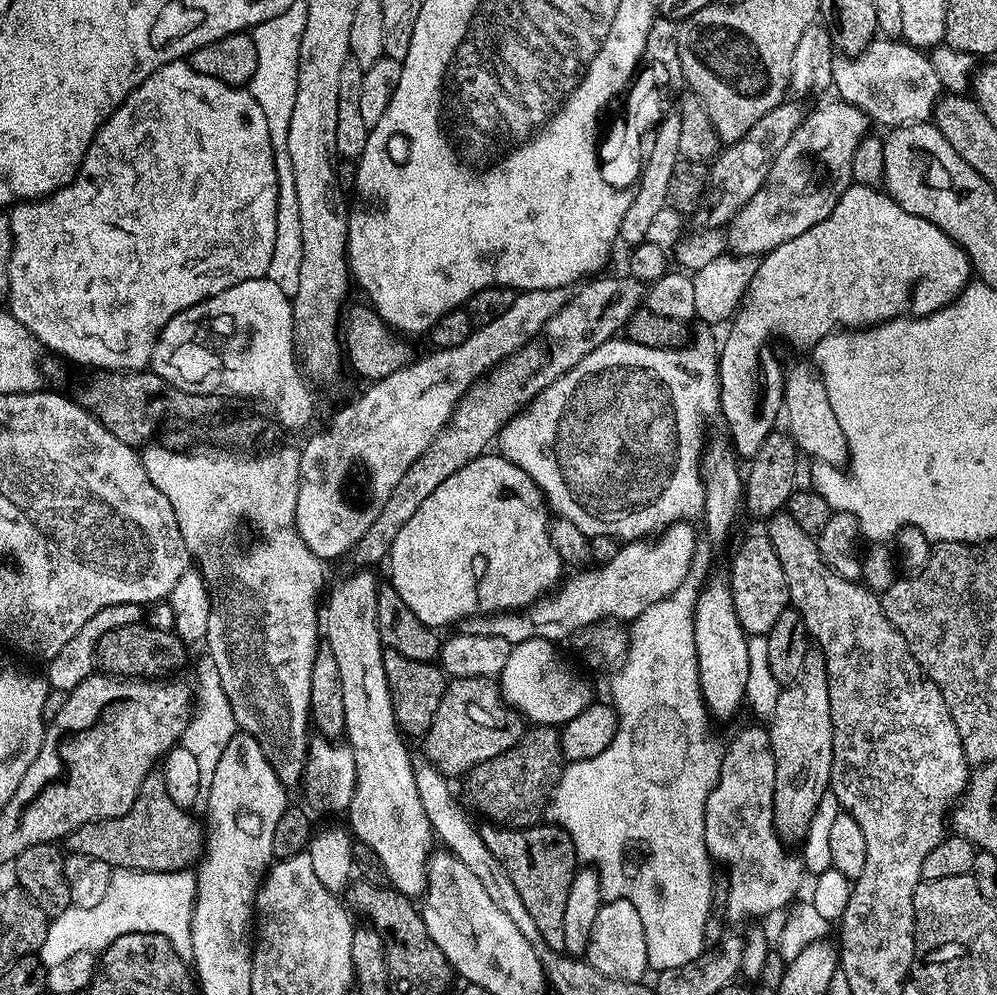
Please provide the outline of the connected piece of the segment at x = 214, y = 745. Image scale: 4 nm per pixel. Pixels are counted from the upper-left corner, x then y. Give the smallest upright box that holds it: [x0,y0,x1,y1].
[180,654,238,816]

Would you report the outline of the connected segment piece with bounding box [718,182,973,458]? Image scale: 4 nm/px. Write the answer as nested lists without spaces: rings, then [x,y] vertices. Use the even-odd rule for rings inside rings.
[[[852,182],[842,196],[838,198],[837,204],[824,221],[810,226],[806,232],[798,234],[796,238],[792,238],[788,242],[782,242],[780,246],[761,259],[757,273],[754,274],[752,284],[749,285],[747,290],[746,306],[748,304],[748,308],[744,306],[736,312],[730,324],[732,329],[729,330],[728,337],[724,340],[724,345],[722,343],[719,345],[720,406],[718,412],[721,417],[724,415],[724,420],[728,423],[728,432],[732,435],[730,444],[737,457],[750,458],[754,454],[758,454],[758,446],[762,446],[762,442],[777,427],[776,419],[780,420],[782,416],[785,373],[782,371],[782,366],[780,368],[780,360],[776,357],[775,350],[772,349],[772,339],[775,336],[784,336],[785,340],[792,345],[808,350],[815,347],[823,336],[830,336],[833,332],[840,329],[859,330],[884,324],[887,320],[910,316],[929,316],[951,304],[960,295],[961,290],[969,284],[972,275],[972,265],[968,263],[967,254],[945,232],[938,230],[938,226],[934,226],[926,218],[918,218],[914,214],[902,210],[902,206],[898,206],[898,202],[894,202],[887,191],[881,190],[876,186]]]

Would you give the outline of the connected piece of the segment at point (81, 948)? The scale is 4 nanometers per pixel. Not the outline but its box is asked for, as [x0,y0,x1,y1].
[39,868,196,967]

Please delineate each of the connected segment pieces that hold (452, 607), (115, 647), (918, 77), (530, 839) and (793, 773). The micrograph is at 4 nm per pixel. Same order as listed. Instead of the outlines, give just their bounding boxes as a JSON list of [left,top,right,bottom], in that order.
[[390,455,566,630],[96,622,186,678],[830,38,942,126],[479,822,578,949],[768,650,832,845]]

